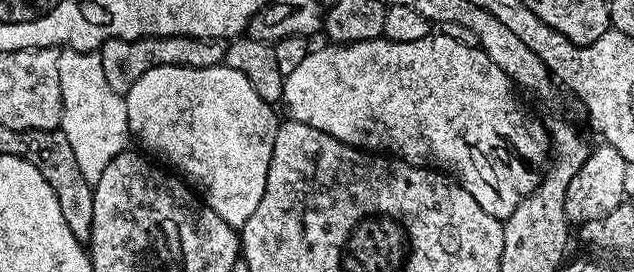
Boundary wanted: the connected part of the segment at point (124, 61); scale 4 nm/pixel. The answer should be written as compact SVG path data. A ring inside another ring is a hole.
M111 37L105 45L100 46L98 52L102 59L102 71L106 74L106 83L115 93L126 95L146 71L154 71L154 67L214 67L224 60L224 41L210 41L198 37L143 37L137 41L127 41Z

